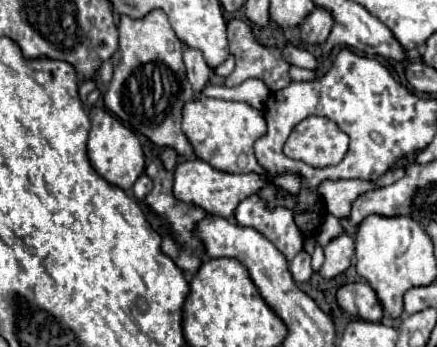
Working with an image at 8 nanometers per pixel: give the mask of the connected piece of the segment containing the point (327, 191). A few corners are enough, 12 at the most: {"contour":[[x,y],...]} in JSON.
{"contour":[[324,181],[318,193],[328,213],[348,219],[352,201],[372,191],[372,181]]}

